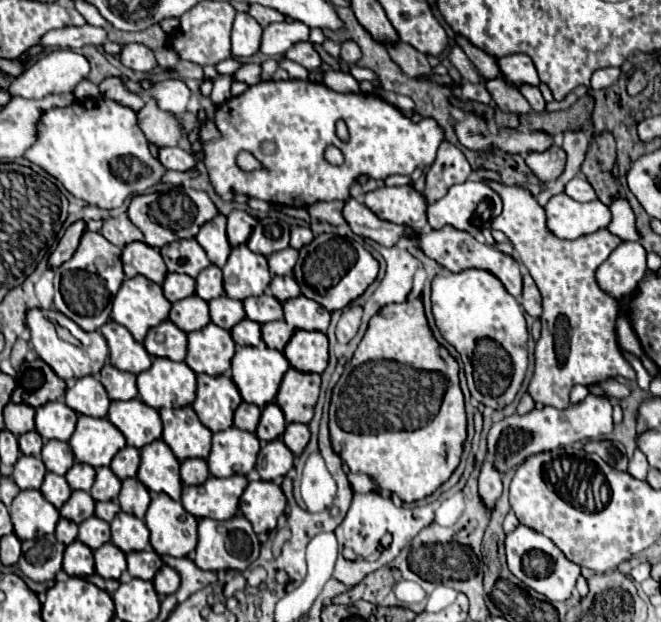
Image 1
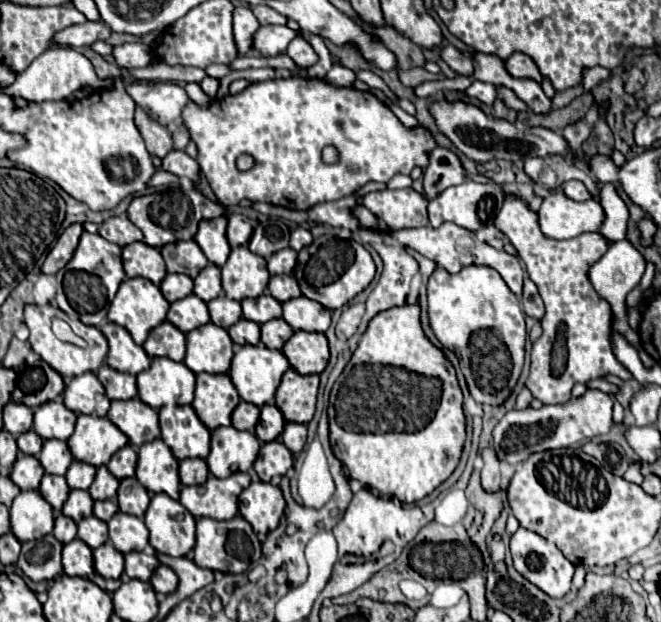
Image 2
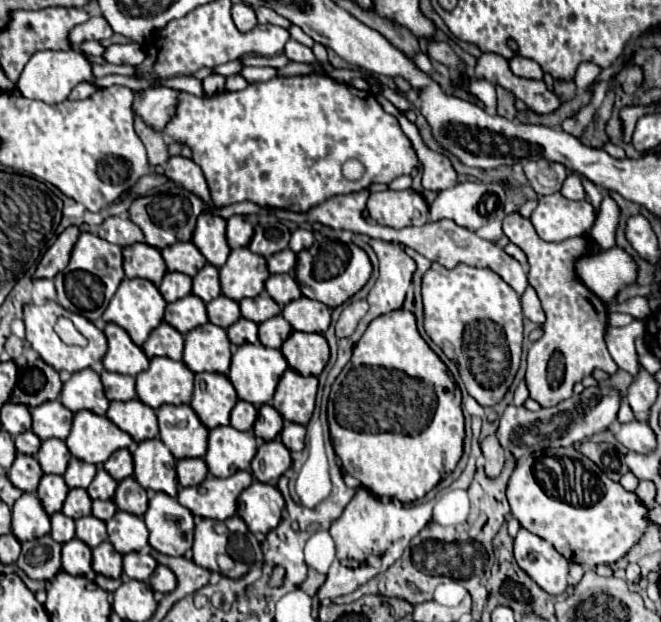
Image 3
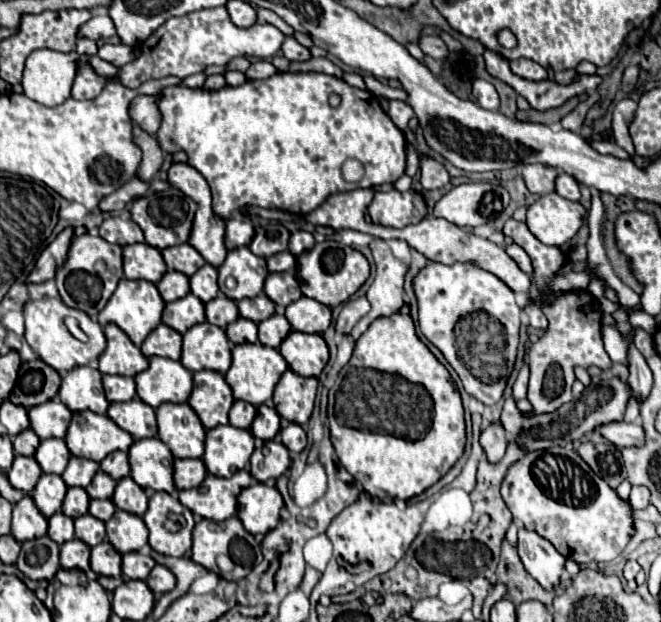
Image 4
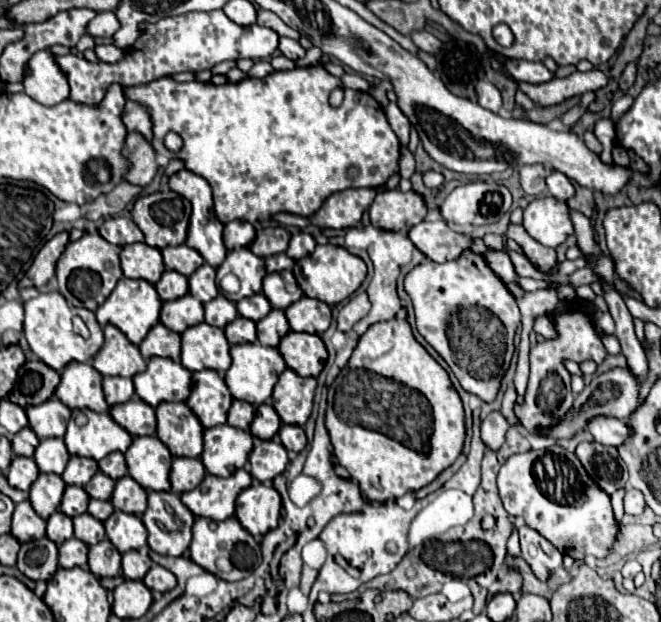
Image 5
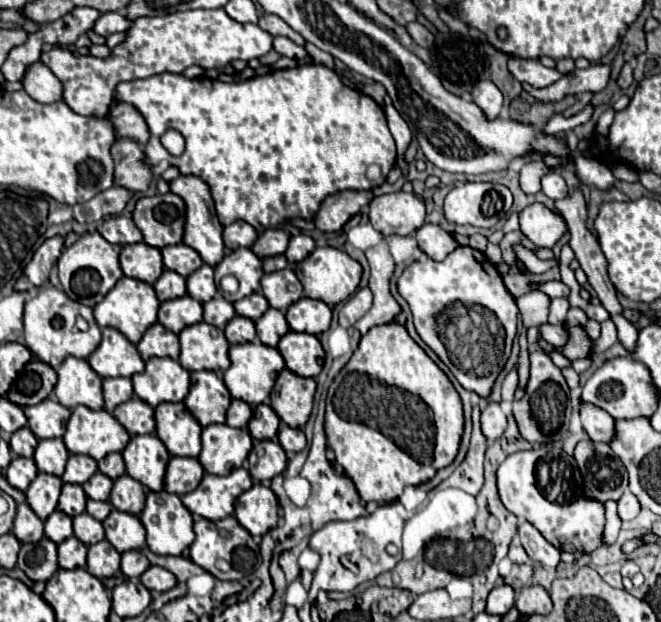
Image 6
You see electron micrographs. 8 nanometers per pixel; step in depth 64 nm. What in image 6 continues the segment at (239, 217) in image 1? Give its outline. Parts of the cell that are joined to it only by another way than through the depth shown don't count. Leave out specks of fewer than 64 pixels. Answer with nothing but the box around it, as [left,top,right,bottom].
[224,220,256,250]

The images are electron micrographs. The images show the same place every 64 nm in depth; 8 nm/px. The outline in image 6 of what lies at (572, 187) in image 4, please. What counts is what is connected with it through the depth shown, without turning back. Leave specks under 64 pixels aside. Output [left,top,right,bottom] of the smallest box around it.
[542,172,568,200]

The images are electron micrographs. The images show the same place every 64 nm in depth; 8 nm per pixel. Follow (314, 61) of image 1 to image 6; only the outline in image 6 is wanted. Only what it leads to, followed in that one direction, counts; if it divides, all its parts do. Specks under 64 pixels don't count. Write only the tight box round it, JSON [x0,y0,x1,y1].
[272,36,308,58]

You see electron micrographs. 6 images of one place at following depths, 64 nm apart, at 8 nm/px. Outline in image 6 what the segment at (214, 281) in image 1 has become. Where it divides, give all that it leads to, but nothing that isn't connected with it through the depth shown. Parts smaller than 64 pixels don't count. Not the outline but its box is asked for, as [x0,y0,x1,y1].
[186,264,218,304]

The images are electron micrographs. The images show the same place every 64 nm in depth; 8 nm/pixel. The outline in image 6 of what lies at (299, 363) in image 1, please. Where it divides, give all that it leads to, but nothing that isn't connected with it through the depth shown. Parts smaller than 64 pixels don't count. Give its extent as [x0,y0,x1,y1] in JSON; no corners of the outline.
[278,332,324,378]

